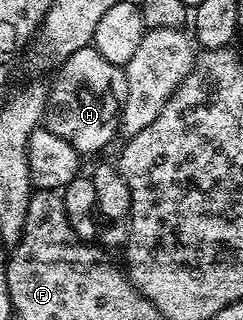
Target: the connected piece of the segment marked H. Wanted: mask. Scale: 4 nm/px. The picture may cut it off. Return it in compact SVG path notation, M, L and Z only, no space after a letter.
M94 45L73 52L62 59L55 79L50 79L47 103L43 109L42 129L61 136L81 156L95 154L103 150L119 129L119 109L123 107L125 82L123 70L109 64L95 51Z

